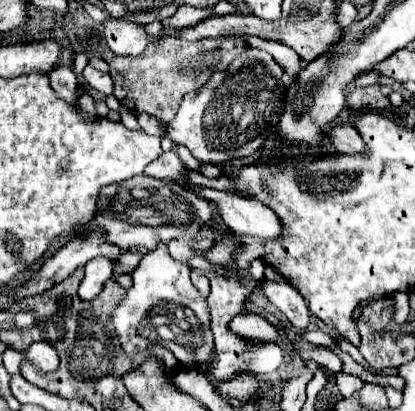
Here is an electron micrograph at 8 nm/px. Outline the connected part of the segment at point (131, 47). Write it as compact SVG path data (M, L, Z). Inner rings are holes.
M109 19L105 23L105 39L109 49L117 55L141 55L149 45L149 37L143 27L121 19Z

